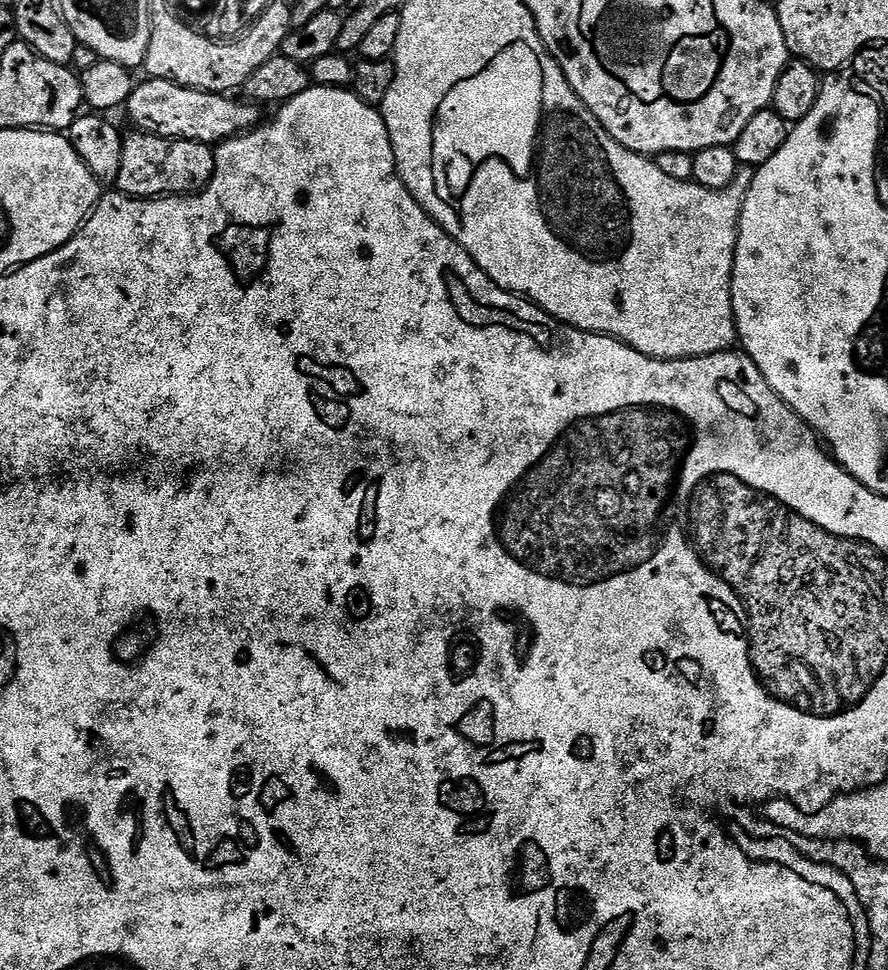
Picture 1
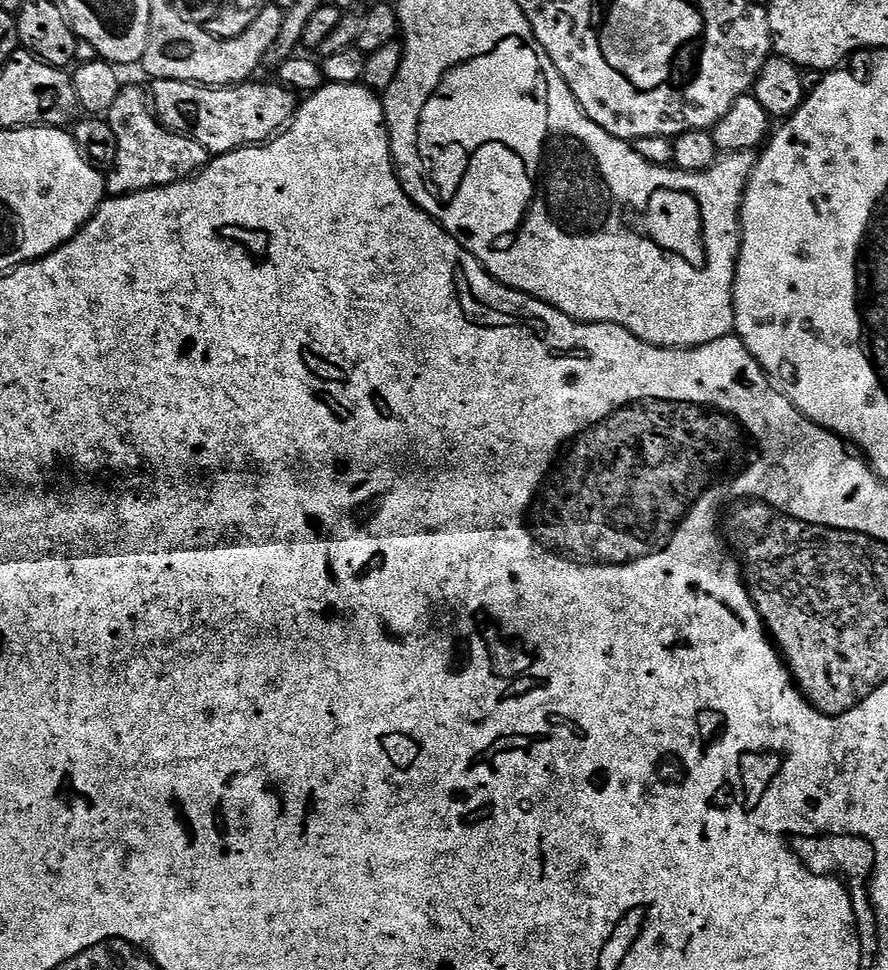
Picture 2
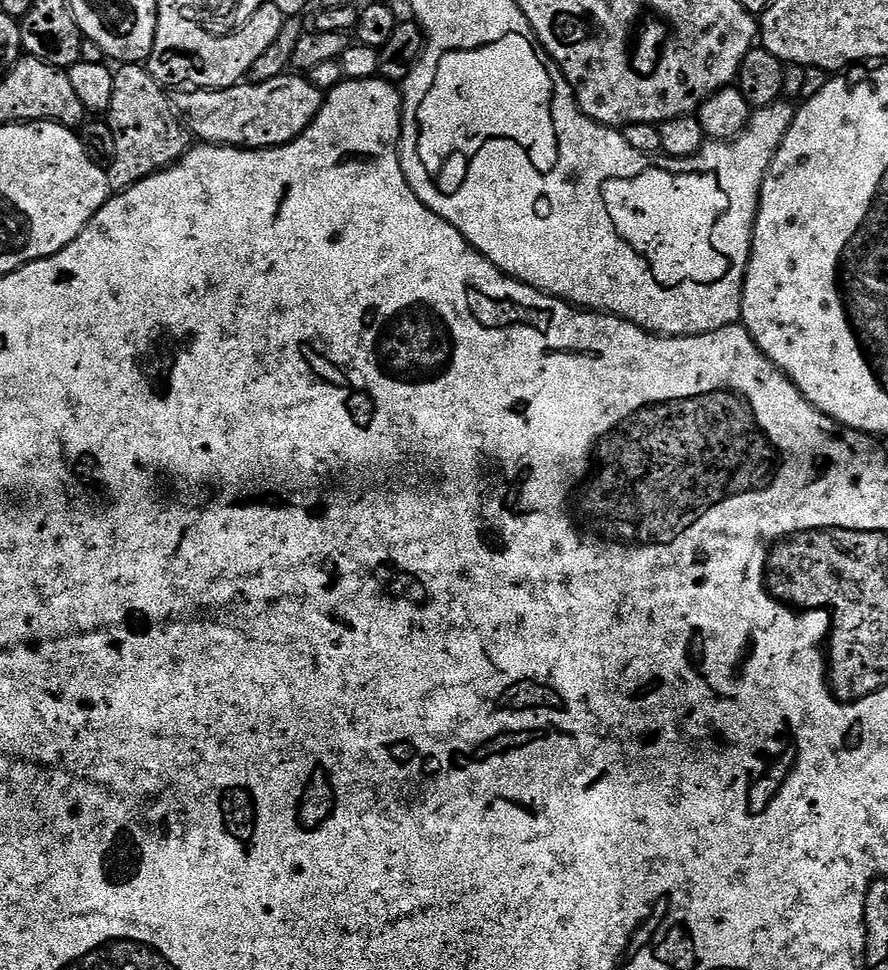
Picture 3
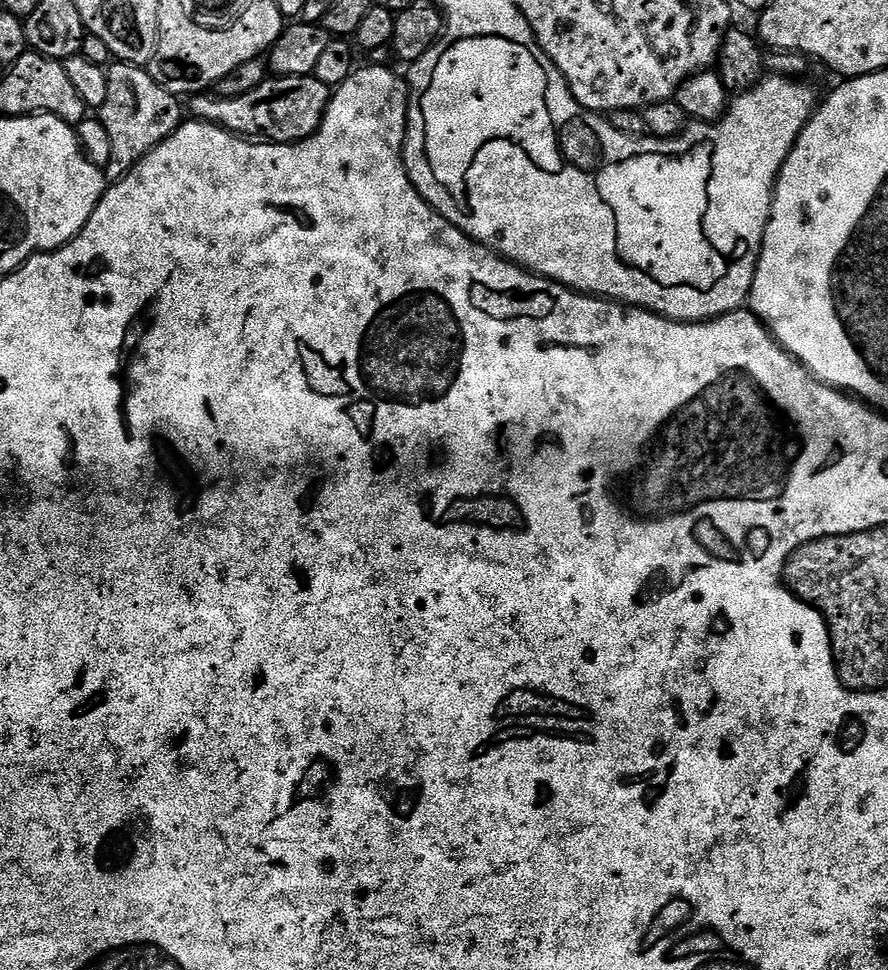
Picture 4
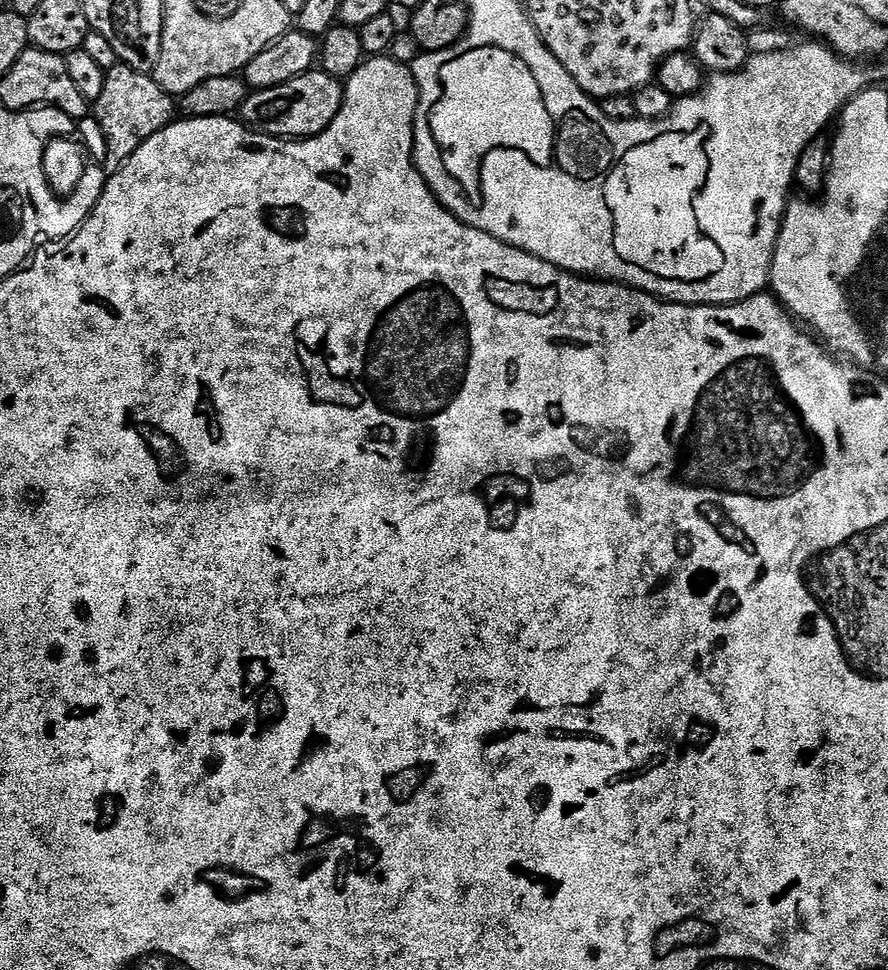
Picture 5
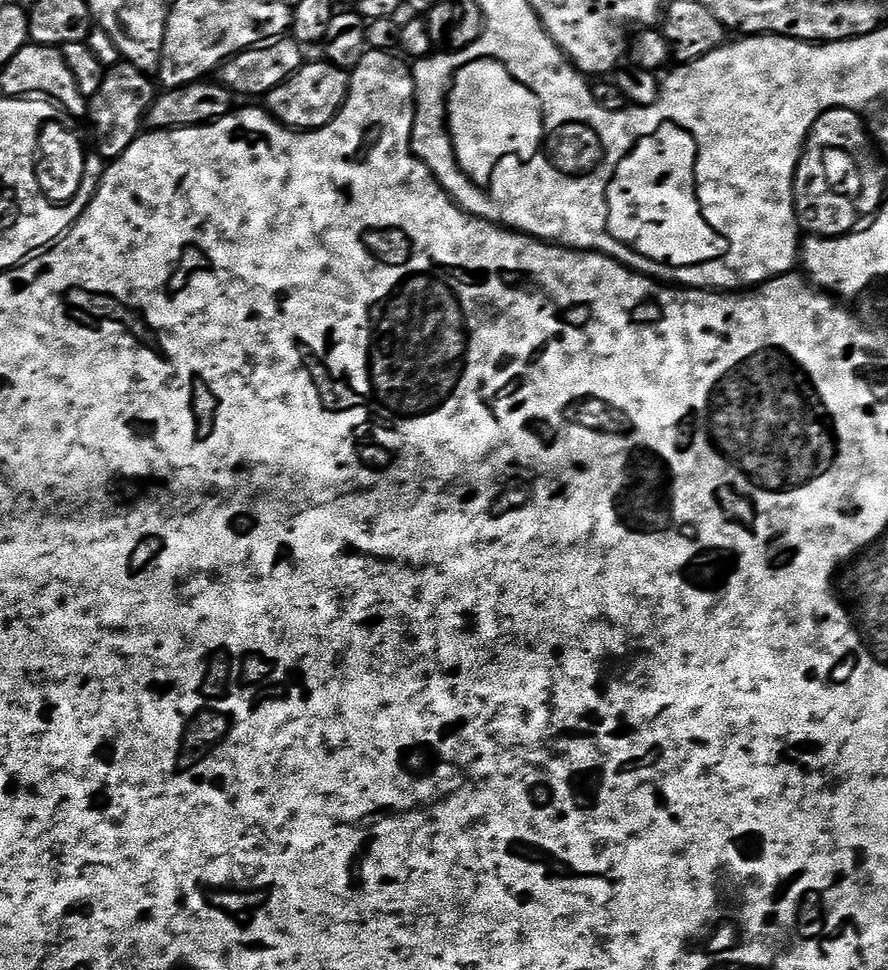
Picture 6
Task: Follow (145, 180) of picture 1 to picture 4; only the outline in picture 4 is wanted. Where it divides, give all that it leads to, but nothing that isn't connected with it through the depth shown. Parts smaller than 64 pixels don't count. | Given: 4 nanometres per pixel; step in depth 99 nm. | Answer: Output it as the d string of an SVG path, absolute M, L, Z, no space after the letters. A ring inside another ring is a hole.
M116 62L107 69L106 102L98 110L98 119L110 136L110 160L106 169L109 181L124 176L150 150L157 148L182 123L181 101L167 92L148 73L147 67L138 64Z

